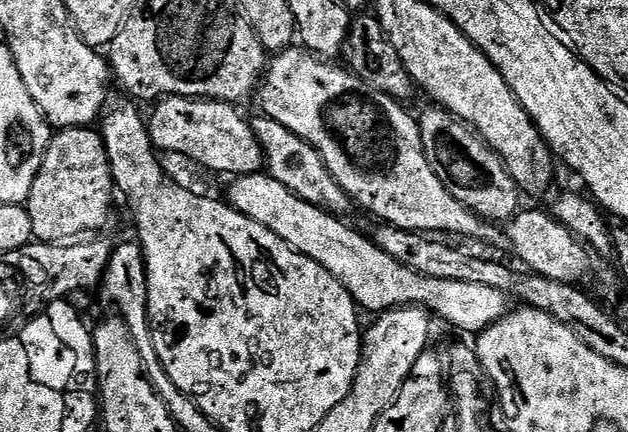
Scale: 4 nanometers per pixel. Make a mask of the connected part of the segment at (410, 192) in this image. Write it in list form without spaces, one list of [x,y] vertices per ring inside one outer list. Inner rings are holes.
[[[298,46],[277,53],[269,61],[260,84],[261,111],[312,145],[351,201],[357,207],[359,204],[367,208],[387,225],[419,234],[451,232],[454,236],[475,236],[478,240],[485,236],[496,239],[497,227],[488,227],[487,221],[448,194],[421,147],[413,148],[382,117],[366,85],[352,71],[338,66]]]

